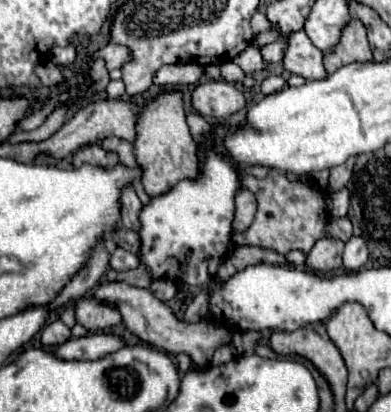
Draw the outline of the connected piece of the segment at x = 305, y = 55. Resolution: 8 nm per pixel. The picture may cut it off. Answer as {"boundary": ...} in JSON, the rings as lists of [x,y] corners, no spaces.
{"boundary":[[[294,31],[292,33],[292,45],[294,45],[294,59],[296,63],[284,65],[290,73],[302,75],[304,79],[318,79],[326,77],[326,69],[322,65],[322,51],[312,45],[308,35],[304,31]]]}

